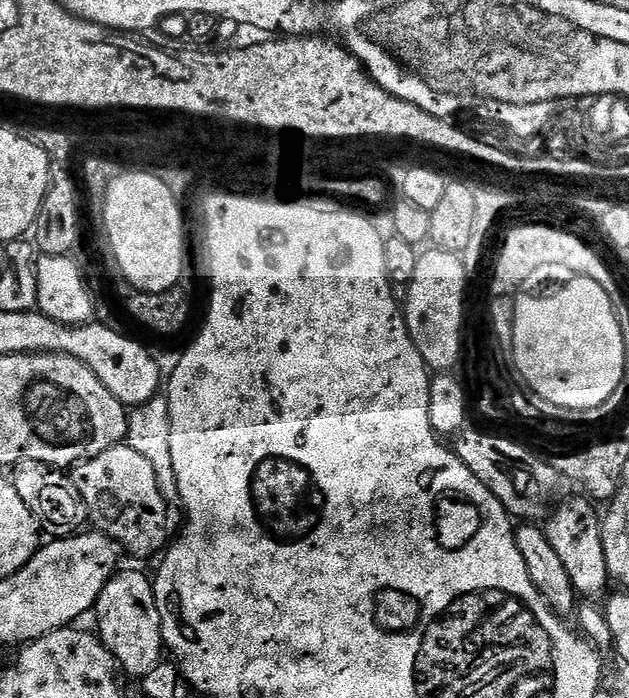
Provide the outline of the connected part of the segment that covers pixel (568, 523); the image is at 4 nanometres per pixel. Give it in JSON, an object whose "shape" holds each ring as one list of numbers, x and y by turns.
{"shape":[[561,499,555,505,551,515,547,517,544,533,550,546,554,546,555,552,558,553,558,559,563,562,566,571,570,573,570,582,574,582,577,597,588,602,596,602,601,599,600,595,603,597,609,591,607,588,608,584,610,585,606,550,602,542,604,525,601,513,599,511,596,513,597,505,591,499,580,499,584,500,562,501]]}

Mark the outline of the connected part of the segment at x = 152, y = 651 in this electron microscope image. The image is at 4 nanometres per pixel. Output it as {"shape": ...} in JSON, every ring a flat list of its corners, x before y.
{"shape":[[117,571,102,590,94,609,95,631,106,645,112,659,128,676,139,678,150,674,154,666,162,663,165,655,162,622,158,614,158,602,152,589,153,581,140,572]]}

